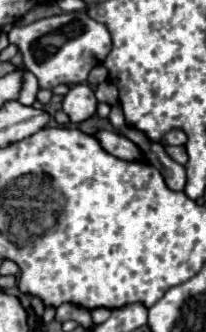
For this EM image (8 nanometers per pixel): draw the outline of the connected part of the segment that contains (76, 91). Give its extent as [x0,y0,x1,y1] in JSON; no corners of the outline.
[63,83,97,123]

